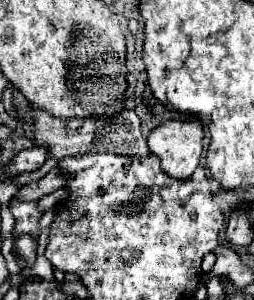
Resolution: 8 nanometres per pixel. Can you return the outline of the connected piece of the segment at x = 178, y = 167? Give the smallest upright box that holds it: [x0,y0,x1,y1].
[148,119,202,179]

